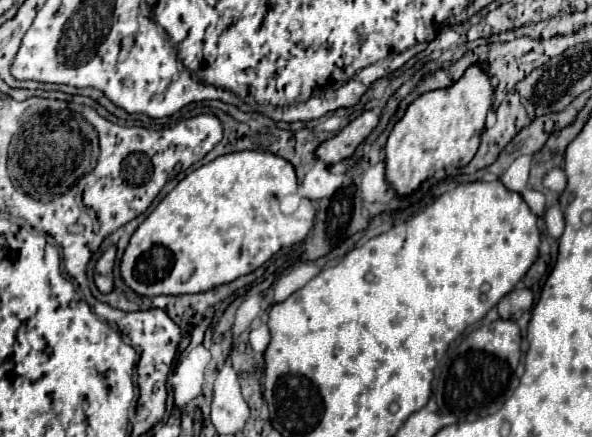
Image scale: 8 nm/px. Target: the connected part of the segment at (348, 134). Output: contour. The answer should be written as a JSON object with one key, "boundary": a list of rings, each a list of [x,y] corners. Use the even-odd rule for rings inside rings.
{"boundary":[[[373,110],[363,112],[349,126],[345,126],[337,136],[323,142],[317,148],[317,158],[323,160],[325,164],[337,164],[337,162],[349,158],[357,150],[357,146],[377,128],[377,124],[379,124],[377,112],[373,112]]]}

